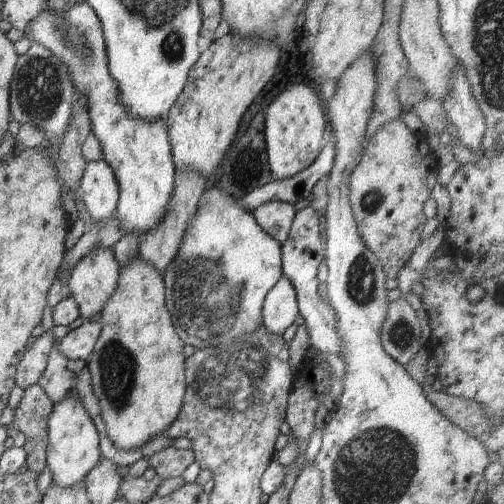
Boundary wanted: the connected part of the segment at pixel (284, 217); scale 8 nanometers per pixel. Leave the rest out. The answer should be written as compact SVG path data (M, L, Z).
M272 199L262 203L252 213L262 230L282 244L288 238L296 211L289 202Z

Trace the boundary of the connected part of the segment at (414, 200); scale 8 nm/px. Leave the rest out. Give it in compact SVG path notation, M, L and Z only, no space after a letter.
M401 117L384 123L371 136L364 146L359 163L353 168L349 180L349 203L355 223L364 244L380 259L387 277L396 278L396 274L407 265L414 248L421 243L422 228L427 220L424 215L424 202L430 198L432 188L436 186L439 168L424 132L410 131Z

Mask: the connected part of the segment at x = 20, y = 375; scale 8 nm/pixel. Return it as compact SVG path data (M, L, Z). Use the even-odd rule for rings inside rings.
M44 331L41 336L36 337L32 347L24 351L18 363L15 374L16 385L26 390L29 386L37 384L47 367L47 360L55 340L50 331Z

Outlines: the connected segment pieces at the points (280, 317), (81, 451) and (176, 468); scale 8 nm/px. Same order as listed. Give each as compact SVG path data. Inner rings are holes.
M282 275L264 299L261 322L269 331L282 335L298 315L295 288L290 280Z
M66 395L57 403L53 403L47 423L49 439L46 447L46 462L52 471L53 483L58 488L76 486L78 482L83 482L96 464L100 464L100 459L103 457L95 424L84 408L83 402L76 395Z
M167 447L148 458L148 466L156 471L160 478L180 476L192 462L195 456L192 449Z

